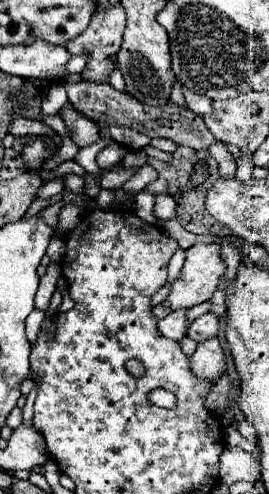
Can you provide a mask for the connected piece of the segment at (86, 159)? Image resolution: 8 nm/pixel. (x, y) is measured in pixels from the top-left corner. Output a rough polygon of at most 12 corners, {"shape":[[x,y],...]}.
{"shape":[[109,137],[103,141],[81,149],[75,157],[85,171],[99,171],[95,155],[97,155],[107,143]]}

